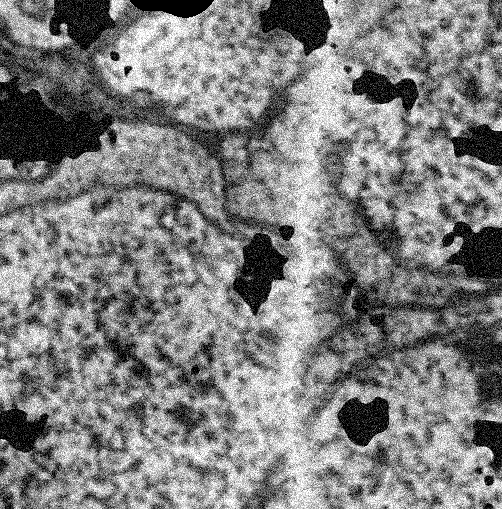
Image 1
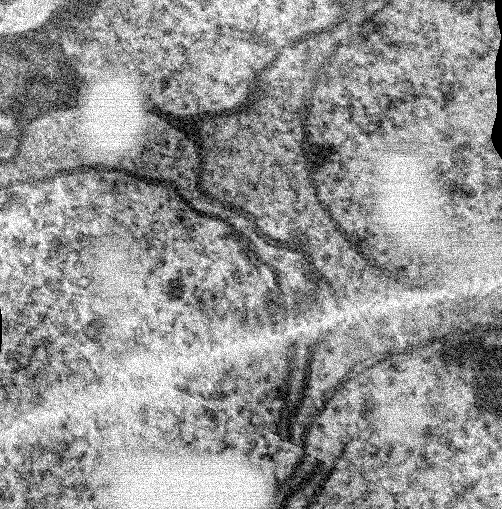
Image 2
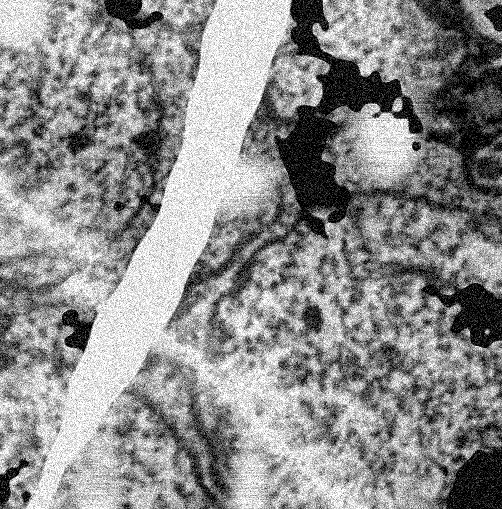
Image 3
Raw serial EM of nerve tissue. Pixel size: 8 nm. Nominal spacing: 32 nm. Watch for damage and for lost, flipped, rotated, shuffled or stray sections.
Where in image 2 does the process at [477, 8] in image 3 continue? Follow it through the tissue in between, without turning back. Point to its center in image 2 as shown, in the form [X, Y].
[3, 0]

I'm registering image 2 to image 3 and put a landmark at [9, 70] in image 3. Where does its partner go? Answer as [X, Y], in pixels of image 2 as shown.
[474, 76]

